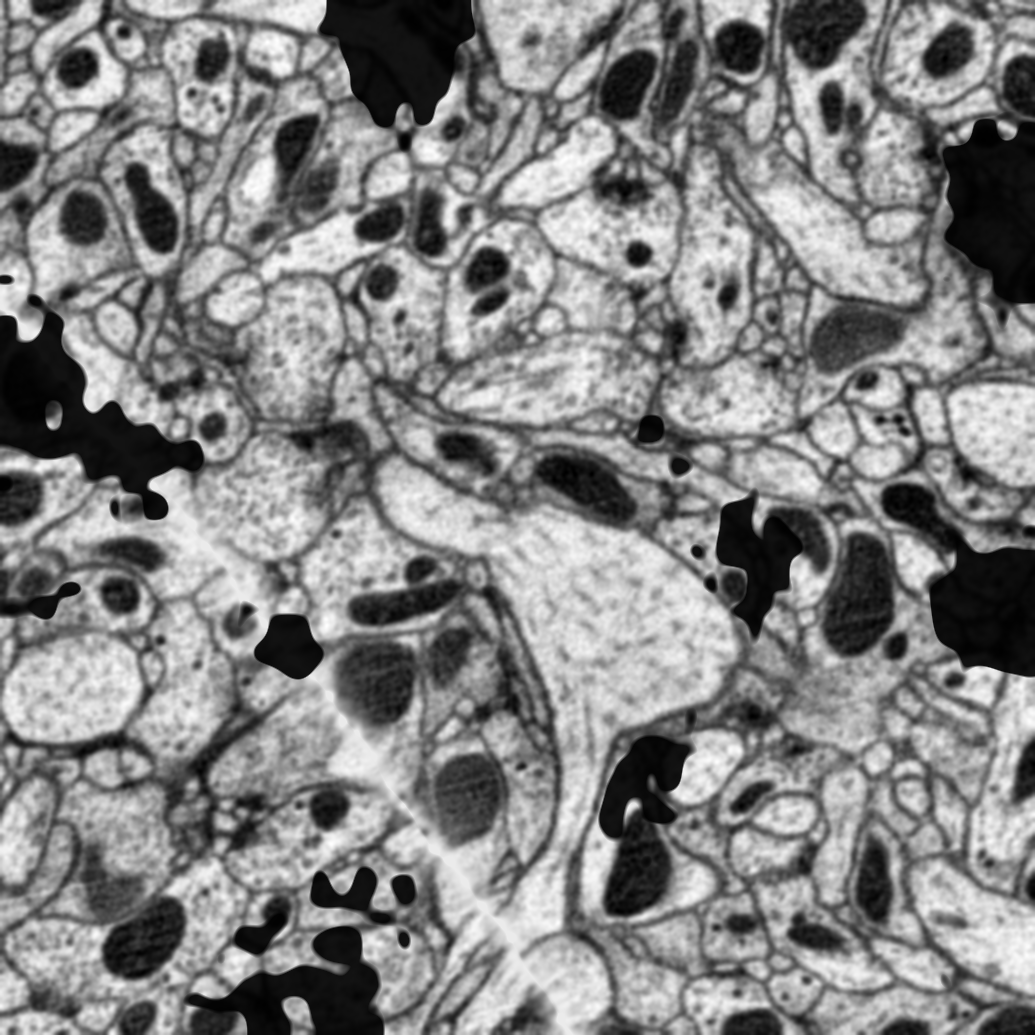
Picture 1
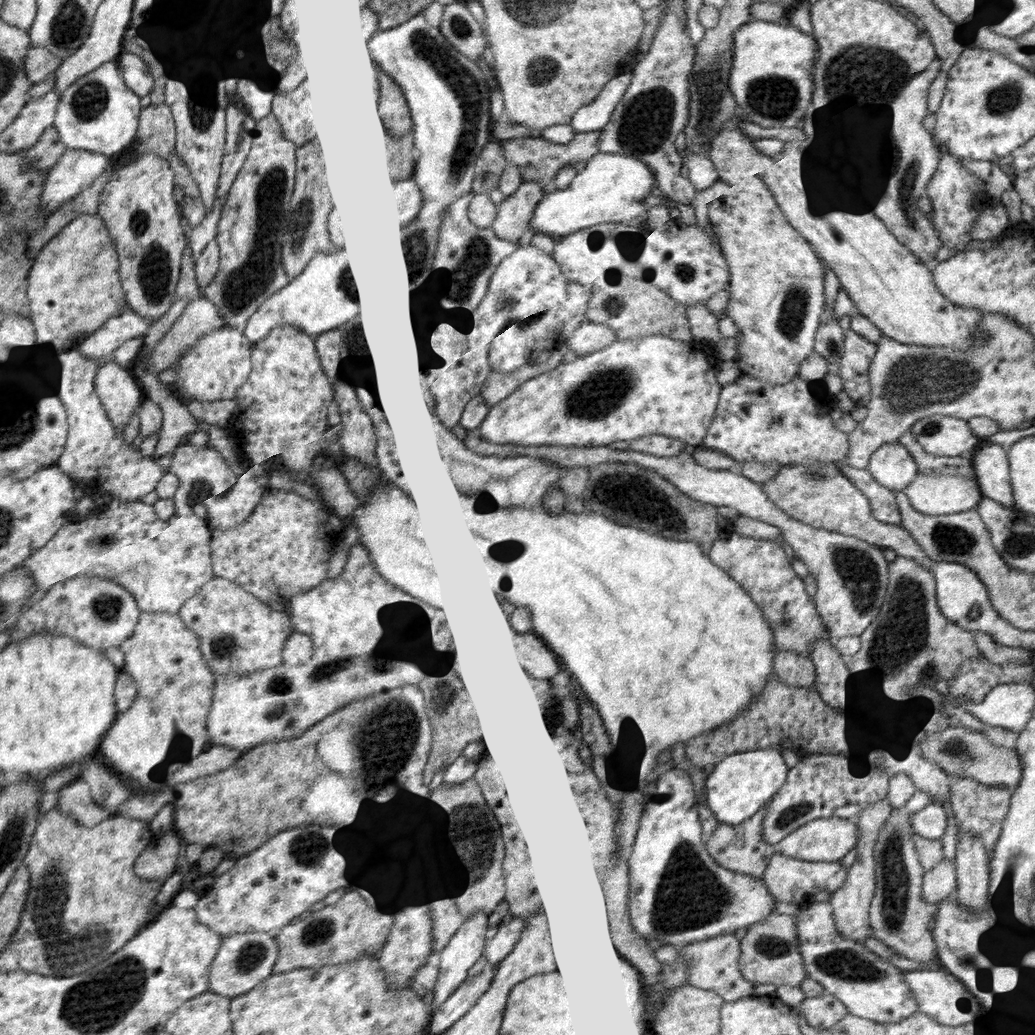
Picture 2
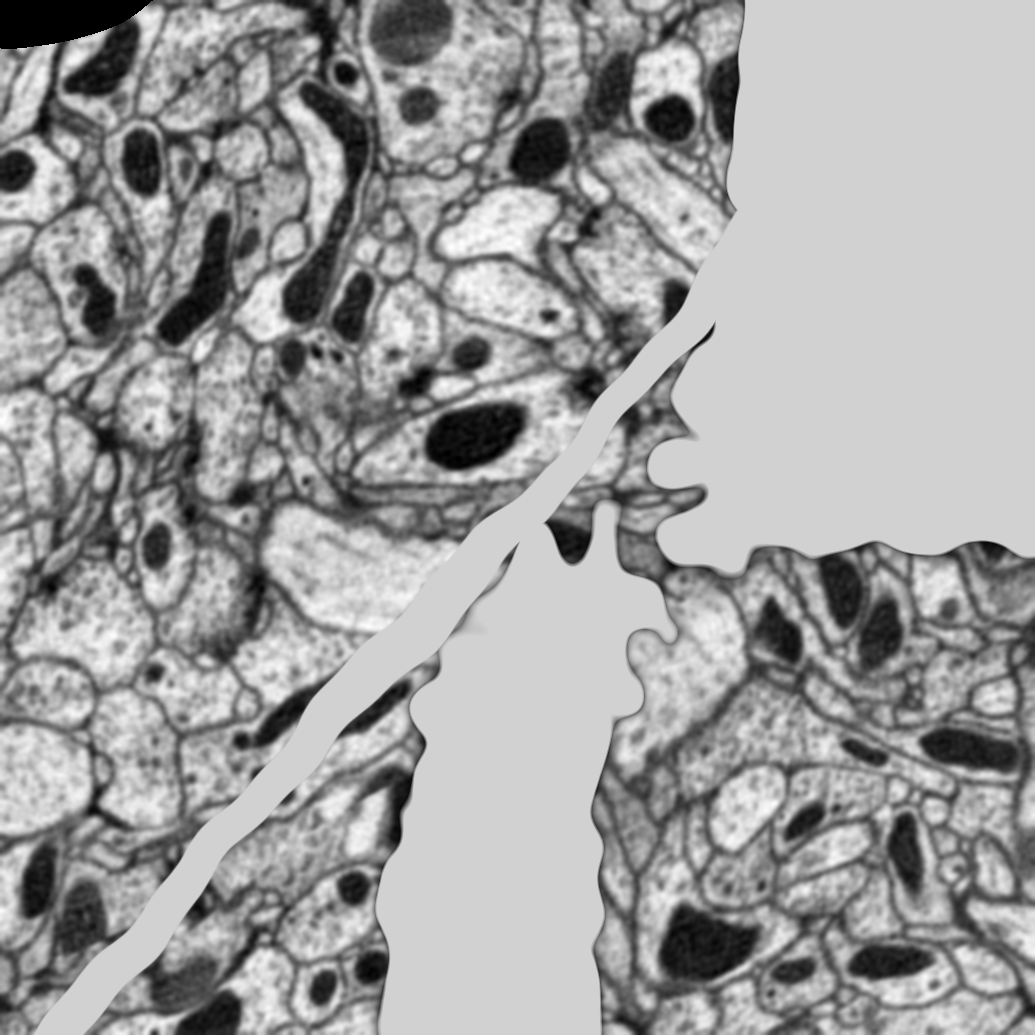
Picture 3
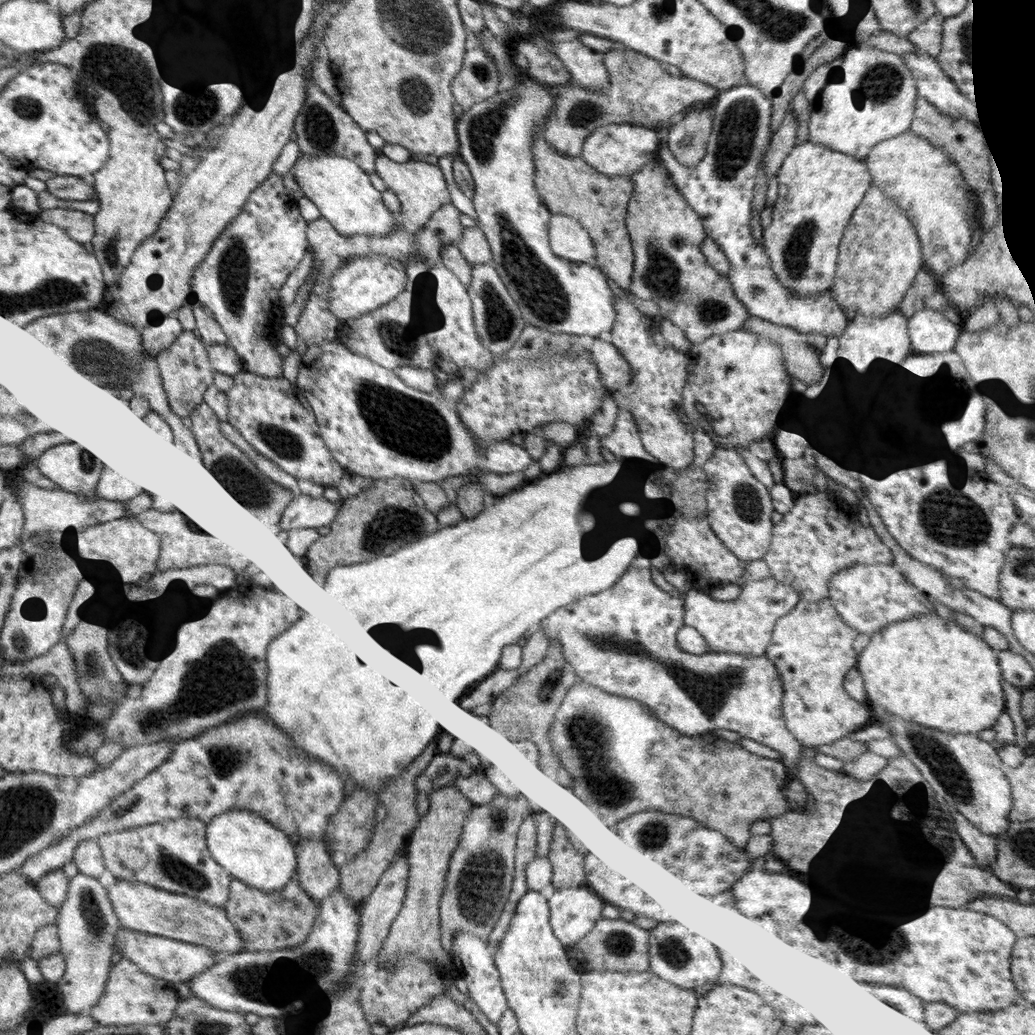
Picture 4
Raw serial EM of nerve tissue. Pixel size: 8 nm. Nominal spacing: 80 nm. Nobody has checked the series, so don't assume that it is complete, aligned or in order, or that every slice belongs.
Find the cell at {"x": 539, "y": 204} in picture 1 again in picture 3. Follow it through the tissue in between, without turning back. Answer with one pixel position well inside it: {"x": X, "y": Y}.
{"x": 506, "y": 224}

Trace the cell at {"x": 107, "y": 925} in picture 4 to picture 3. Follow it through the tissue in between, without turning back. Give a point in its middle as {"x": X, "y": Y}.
{"x": 924, "y": 899}

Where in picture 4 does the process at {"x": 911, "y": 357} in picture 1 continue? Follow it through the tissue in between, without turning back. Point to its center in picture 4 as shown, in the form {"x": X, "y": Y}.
{"x": 78, "y": 350}

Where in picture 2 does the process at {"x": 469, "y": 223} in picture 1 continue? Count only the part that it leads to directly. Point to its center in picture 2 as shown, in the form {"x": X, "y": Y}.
{"x": 464, "y": 258}

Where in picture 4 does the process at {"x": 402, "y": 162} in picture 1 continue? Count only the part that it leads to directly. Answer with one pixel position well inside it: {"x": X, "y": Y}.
{"x": 568, "y": 240}

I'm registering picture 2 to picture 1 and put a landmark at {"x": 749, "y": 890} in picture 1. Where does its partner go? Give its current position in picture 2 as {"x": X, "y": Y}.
{"x": 777, "y": 914}

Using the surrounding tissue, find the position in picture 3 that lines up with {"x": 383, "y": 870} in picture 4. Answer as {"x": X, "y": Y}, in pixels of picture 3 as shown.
{"x": 625, "y": 846}

